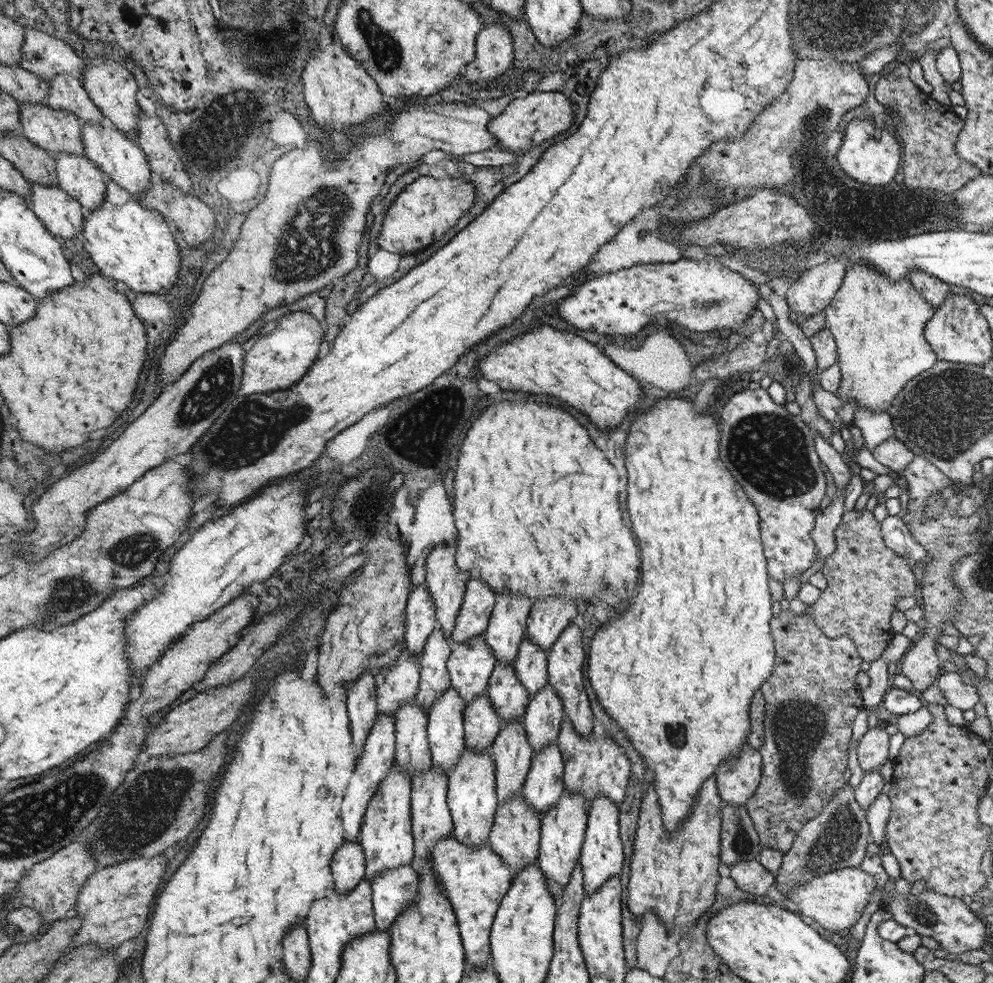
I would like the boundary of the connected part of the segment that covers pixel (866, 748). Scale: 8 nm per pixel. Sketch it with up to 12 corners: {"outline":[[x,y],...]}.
{"outline":[[883,726],[867,730],[857,742],[859,768],[873,770],[887,762]]}

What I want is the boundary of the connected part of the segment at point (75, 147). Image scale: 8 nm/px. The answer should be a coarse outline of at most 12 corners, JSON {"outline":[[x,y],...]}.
{"outline":[[19,104],[23,138],[83,156],[81,122],[39,104]]}

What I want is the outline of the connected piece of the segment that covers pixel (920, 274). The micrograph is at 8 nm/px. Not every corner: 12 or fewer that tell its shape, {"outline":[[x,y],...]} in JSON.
{"outline":[[919,268],[911,272],[909,282],[933,310],[961,288],[941,282]]}

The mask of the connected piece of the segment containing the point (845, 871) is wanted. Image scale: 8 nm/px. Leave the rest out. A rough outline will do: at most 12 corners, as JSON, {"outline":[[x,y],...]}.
{"outline":[[859,868],[819,874],[787,898],[831,938],[875,890]]}

